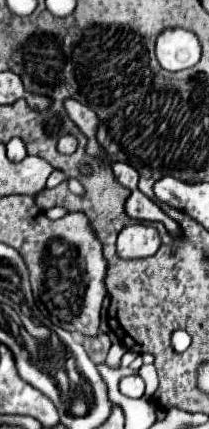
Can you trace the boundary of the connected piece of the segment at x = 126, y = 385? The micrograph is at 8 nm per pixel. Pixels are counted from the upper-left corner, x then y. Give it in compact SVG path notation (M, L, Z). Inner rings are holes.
M133 373L133 375L127 375L127 377L121 379L119 391L125 397L133 397L135 399L135 397L141 397L145 393L145 383L143 383L143 379L137 373Z

